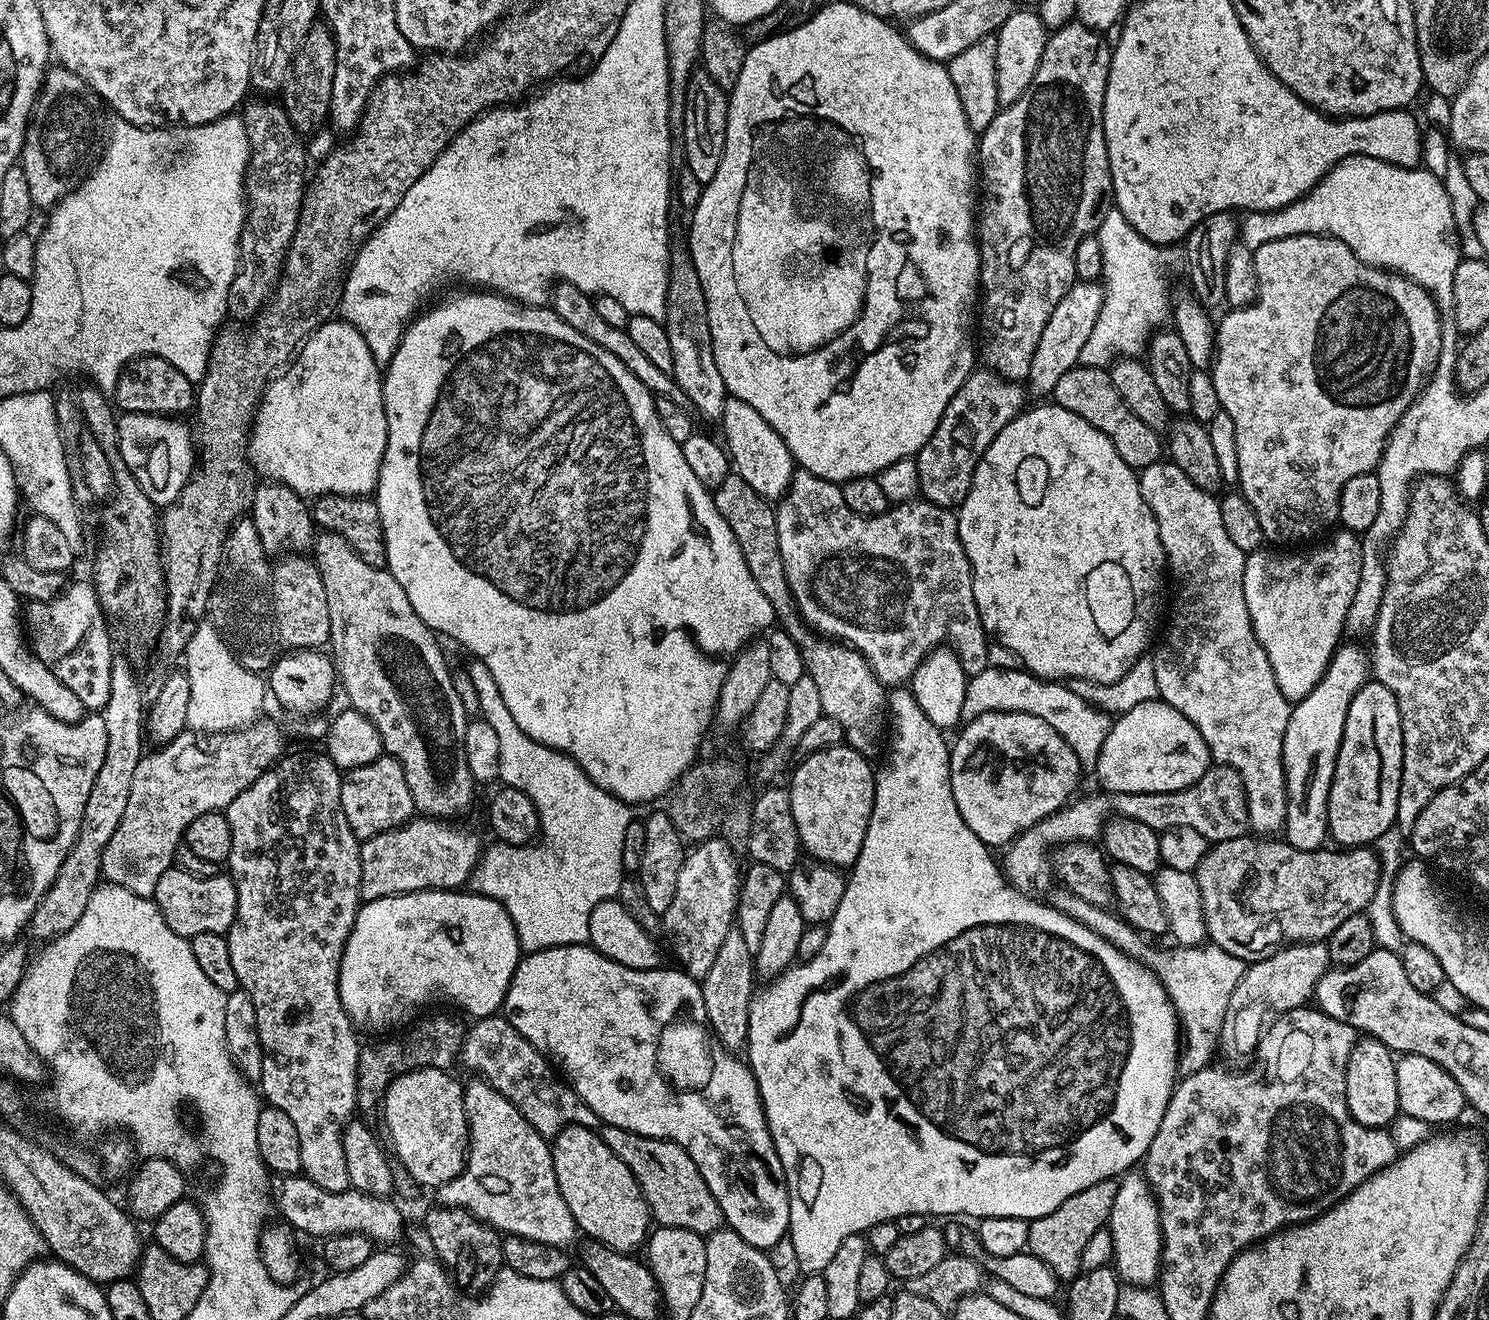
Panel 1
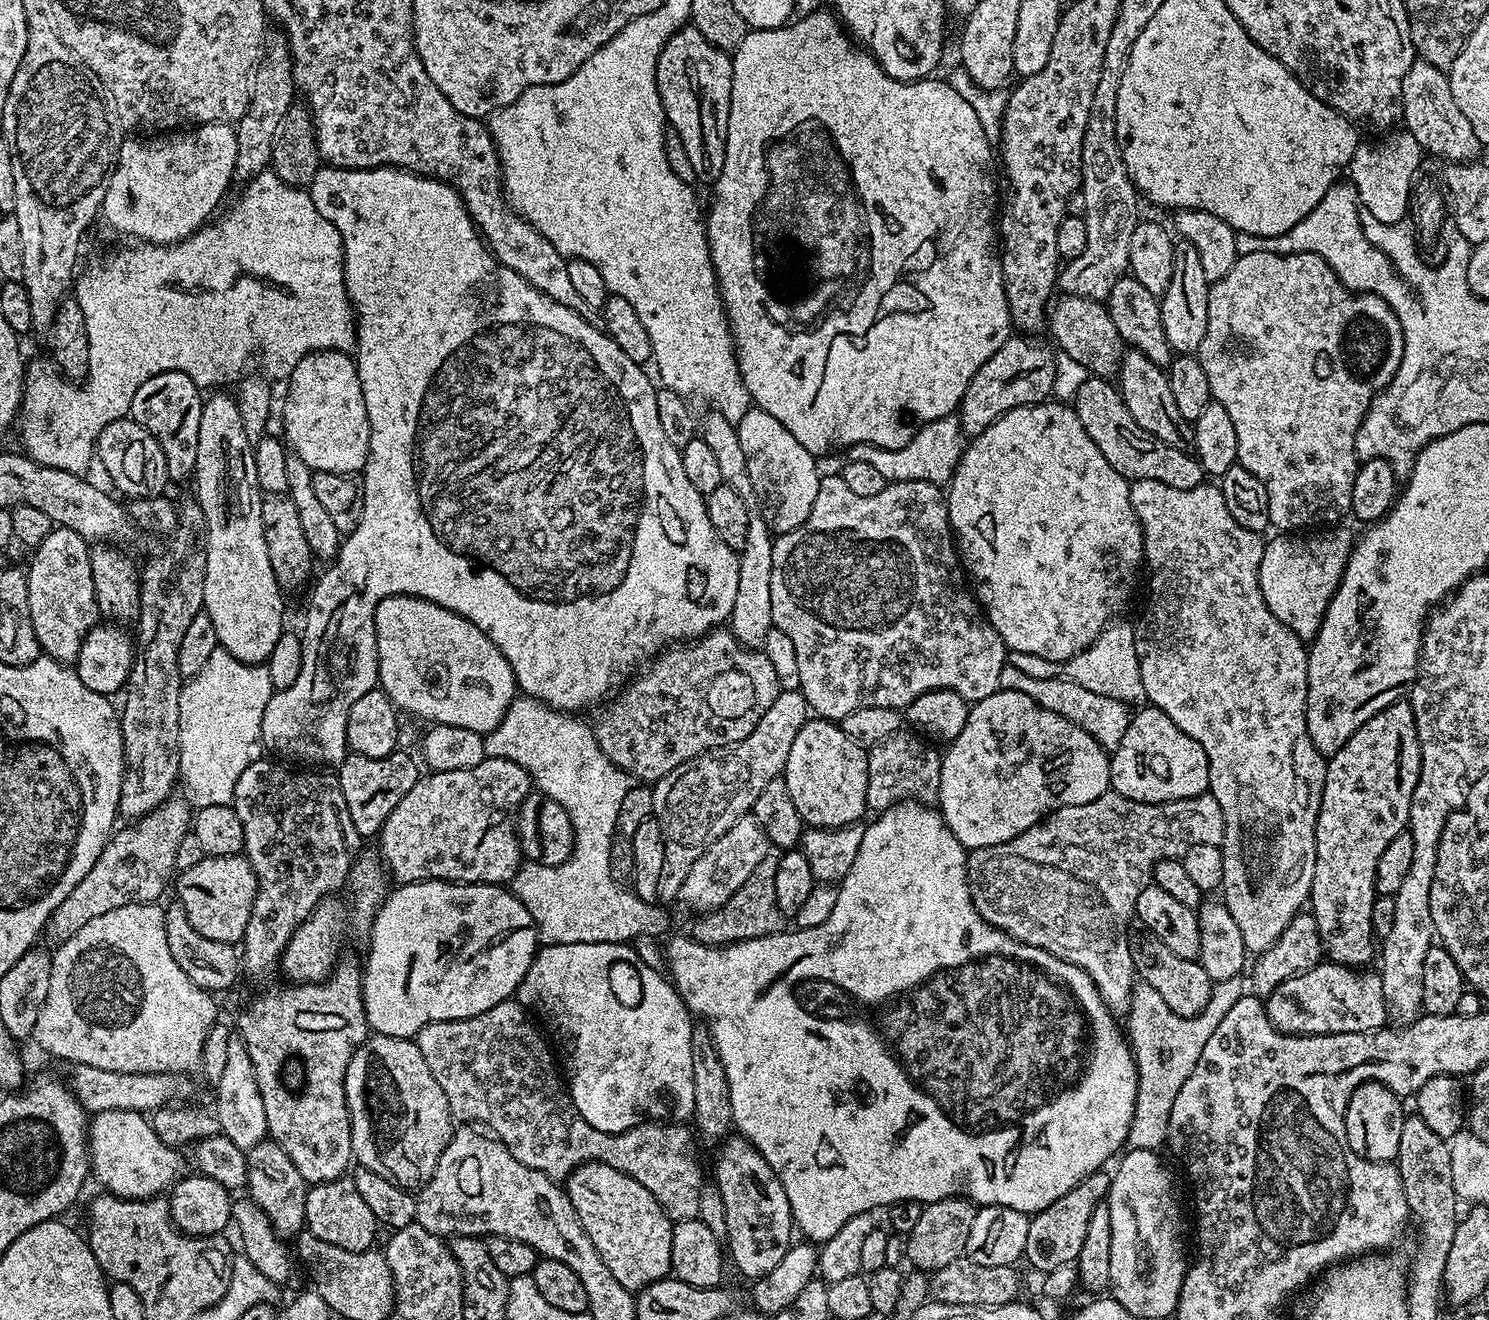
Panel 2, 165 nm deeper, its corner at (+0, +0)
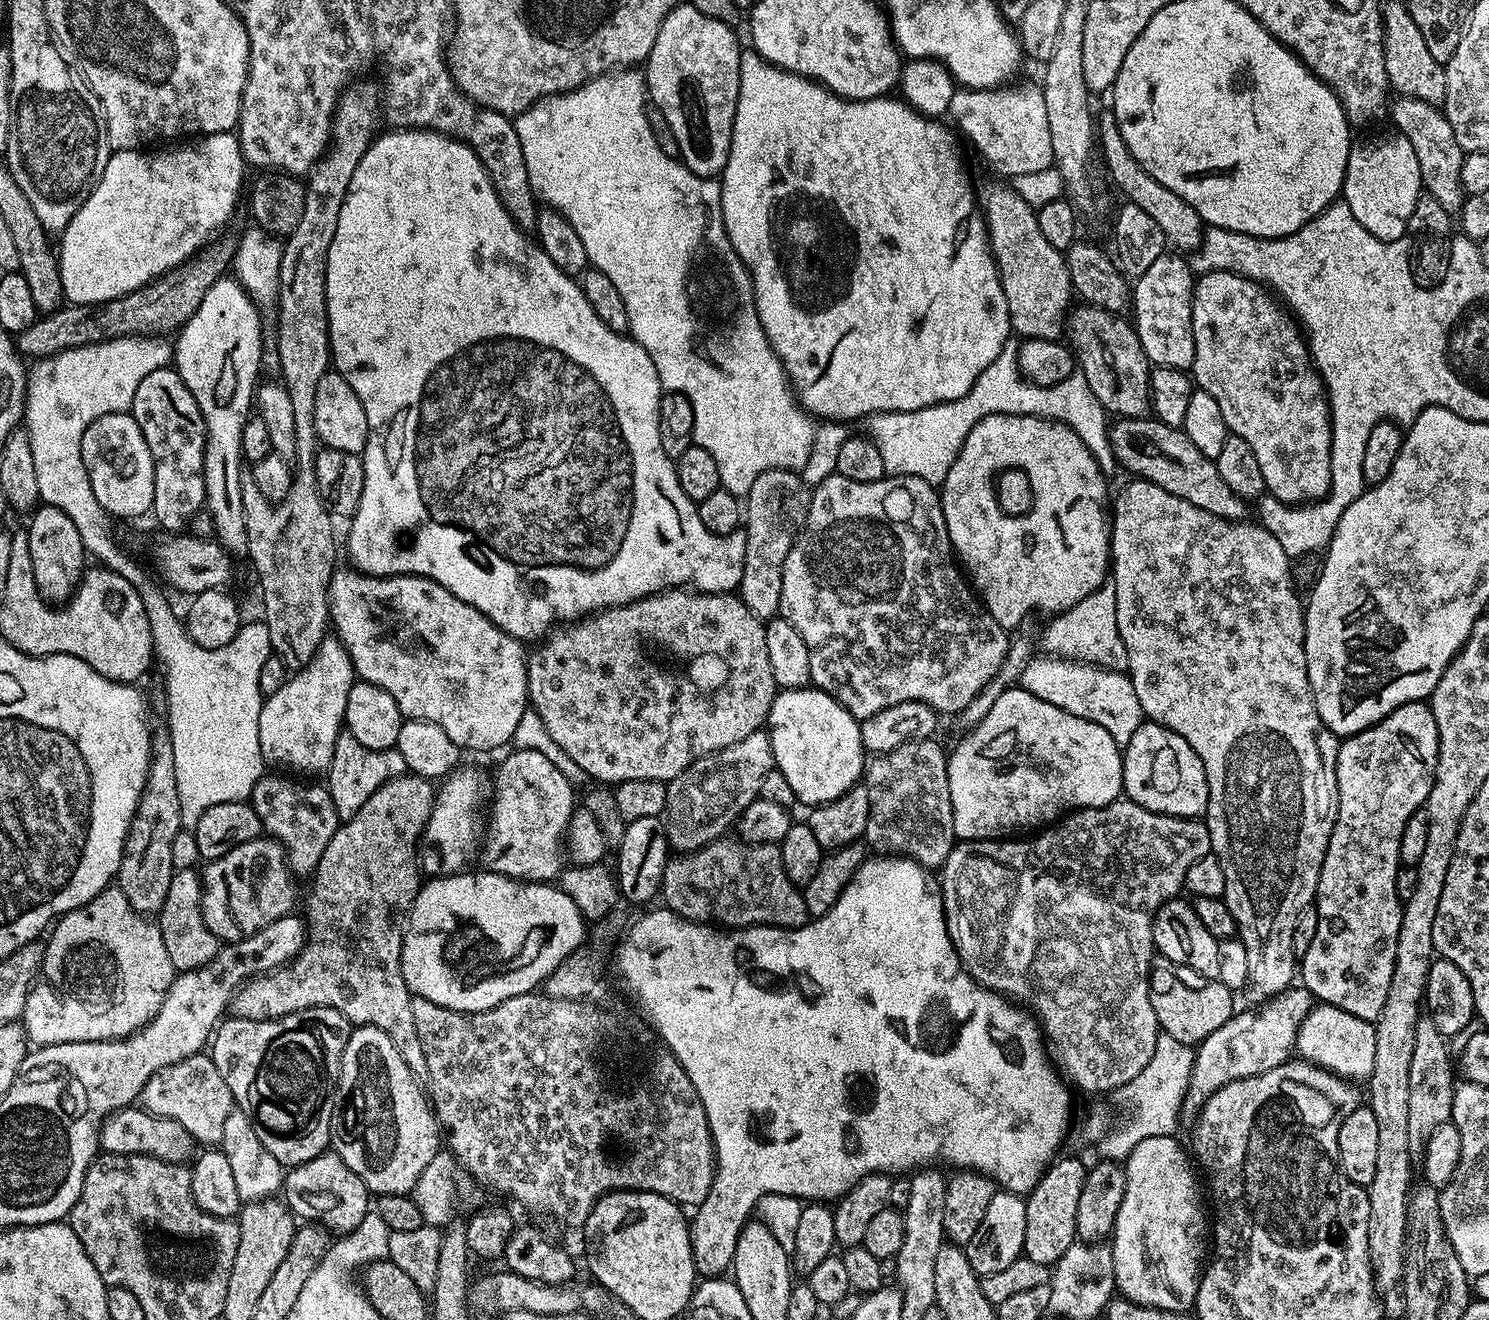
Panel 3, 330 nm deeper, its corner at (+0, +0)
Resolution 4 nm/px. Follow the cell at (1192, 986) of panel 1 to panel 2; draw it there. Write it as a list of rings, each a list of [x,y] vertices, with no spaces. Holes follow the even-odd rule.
[[[1240,976],[1217,981],[1211,990],[1210,999],[1198,1015],[1182,1016],[1174,1014],[1163,1001],[1154,986],[1137,981],[1132,988],[1131,1002],[1126,1014],[1128,1019],[1128,1040],[1136,1060],[1137,1092],[1134,1118],[1128,1135],[1127,1145],[1131,1149],[1161,1149],[1167,1141],[1170,1111],[1178,1090],[1182,1088],[1194,1066],[1207,1039],[1214,1034],[1227,1011],[1245,993]]]

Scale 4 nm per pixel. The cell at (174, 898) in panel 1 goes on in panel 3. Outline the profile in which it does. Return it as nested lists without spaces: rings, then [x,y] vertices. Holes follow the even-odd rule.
[[[271,838],[251,840],[203,865],[202,918],[221,942],[241,940],[295,909],[292,908],[296,904],[295,882],[279,842]]]

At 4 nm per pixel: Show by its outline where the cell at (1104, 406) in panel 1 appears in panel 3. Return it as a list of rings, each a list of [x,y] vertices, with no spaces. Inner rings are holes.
[[[1116,418],[1111,421],[1108,440],[1116,455],[1116,463],[1133,477],[1154,482],[1154,486],[1162,486],[1162,490],[1170,490],[1170,494],[1178,494],[1178,498],[1186,498],[1193,506],[1202,510],[1210,510],[1210,514],[1218,514],[1218,518],[1227,520],[1244,520],[1249,505],[1218,474],[1215,460],[1206,458],[1194,442],[1184,433],[1183,428],[1166,426],[1155,418]]]

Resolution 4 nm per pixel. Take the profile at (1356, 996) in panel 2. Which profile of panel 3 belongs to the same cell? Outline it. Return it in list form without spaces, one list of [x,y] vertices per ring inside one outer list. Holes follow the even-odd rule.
[[[1293,986],[1253,1007],[1253,1012],[1237,1011],[1225,1024],[1218,1026],[1218,1030],[1214,1030],[1214,1034],[1210,1034],[1195,1049],[1193,1072],[1181,1104],[1179,1123],[1195,1125],[1205,1102],[1230,1081],[1266,1074],[1266,1070],[1274,1070],[1285,1063],[1293,1055],[1298,1030],[1313,1006],[1314,998],[1308,989]]]

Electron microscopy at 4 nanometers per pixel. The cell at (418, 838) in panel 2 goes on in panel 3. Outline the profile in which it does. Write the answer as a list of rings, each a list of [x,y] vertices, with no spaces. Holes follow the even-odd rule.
[[[516,748],[494,776],[494,799],[486,820],[482,845],[483,867],[489,872],[521,882],[552,882],[566,868],[568,823],[578,800],[572,797],[573,781],[567,780],[538,750]]]

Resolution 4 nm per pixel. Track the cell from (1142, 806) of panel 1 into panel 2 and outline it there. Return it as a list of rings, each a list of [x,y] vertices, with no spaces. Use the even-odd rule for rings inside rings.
[[[1106,791],[1094,802],[1086,802],[1082,806],[1066,806],[1044,817],[1039,824],[1030,826],[1022,834],[1018,834],[1010,842],[1002,842],[998,846],[986,846],[985,848],[973,848],[968,852],[968,886],[972,889],[972,905],[978,910],[978,914],[987,924],[1000,928],[1003,932],[1011,934],[1015,940],[1021,940],[1024,944],[1044,948],[1047,952],[1053,952],[1072,964],[1077,964],[1096,983],[1100,996],[1113,1014],[1124,1014],[1129,1010],[1132,988],[1137,979],[1136,967],[1130,958],[1130,946],[1128,945],[1128,923],[1133,923],[1136,914],[1136,899],[1142,890],[1147,888],[1154,876],[1156,863],[1160,860],[1174,860],[1182,858],[1186,850],[1190,850],[1192,844],[1220,844],[1224,837],[1224,823],[1222,822],[1222,806],[1218,806],[1218,798],[1214,798],[1211,792],[1203,792],[1201,796],[1194,798],[1182,798],[1171,800],[1165,804],[1147,804],[1126,798],[1114,791]]]

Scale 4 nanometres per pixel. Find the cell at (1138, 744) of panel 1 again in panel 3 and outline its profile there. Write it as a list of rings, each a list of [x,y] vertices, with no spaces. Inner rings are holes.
[[[1145,722],[1134,730],[1134,738],[1123,745],[1123,795],[1148,812],[1161,812],[1164,816],[1200,818],[1208,811],[1208,783],[1202,758],[1194,754],[1190,742],[1174,730],[1161,724]]]

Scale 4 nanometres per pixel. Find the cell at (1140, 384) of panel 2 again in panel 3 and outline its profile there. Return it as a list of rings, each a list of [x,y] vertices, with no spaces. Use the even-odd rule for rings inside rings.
[[[1087,302],[1079,306],[1073,307],[1068,313],[1066,340],[1076,354],[1079,371],[1086,382],[1090,382],[1090,390],[1094,390],[1094,398],[1102,402],[1105,412],[1117,417],[1147,417],[1152,407],[1152,368],[1142,350],[1142,342],[1138,342],[1135,327],[1123,315],[1095,308]]]

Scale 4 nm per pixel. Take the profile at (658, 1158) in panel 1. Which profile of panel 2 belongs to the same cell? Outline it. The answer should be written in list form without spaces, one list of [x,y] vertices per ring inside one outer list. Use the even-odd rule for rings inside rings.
[[[509,998],[470,1018],[428,1024],[414,1037],[418,1050],[422,1050],[422,1058],[426,1058],[426,1066],[430,1066],[430,1074],[434,1074],[438,1086],[442,1086],[442,1094],[446,1094],[453,1117],[460,1122],[483,1126],[501,1140],[524,1166],[530,1166],[552,1180],[567,1181],[575,1168],[593,1160],[614,1166],[614,1170],[622,1170],[622,1174],[634,1178],[634,1182],[642,1182],[642,1186],[646,1186],[646,1190],[650,1190],[650,1194],[654,1194],[656,1201],[662,1205],[669,1220],[697,1219],[698,1197],[702,1194],[706,1176],[700,1169],[697,1137],[693,1129],[684,1122],[645,1122],[625,1132],[594,1130],[594,1126],[578,1114],[561,1073],[560,1076],[556,1073],[552,1052],[544,1041],[545,1033],[540,1033],[528,1021],[528,1016],[529,1009],[523,1008],[515,998]]]

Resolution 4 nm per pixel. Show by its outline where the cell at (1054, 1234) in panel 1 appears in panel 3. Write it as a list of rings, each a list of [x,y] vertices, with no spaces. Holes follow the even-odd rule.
[[[1076,1156],[1057,1158],[1042,1174],[1038,1186],[1026,1196],[1026,1238],[1023,1255],[1039,1264],[1054,1265],[1070,1246],[1077,1243],[1076,1219],[1078,1197],[1082,1195],[1082,1182],[1086,1182],[1088,1168]]]

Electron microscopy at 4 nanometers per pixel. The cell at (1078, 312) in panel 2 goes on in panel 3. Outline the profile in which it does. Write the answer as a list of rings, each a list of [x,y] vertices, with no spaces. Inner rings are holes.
[[[1000,182],[1004,184],[992,184],[988,188],[988,193],[982,199],[982,211],[984,213],[984,222],[988,225],[988,245],[992,248],[992,257],[996,259],[996,269],[1000,275],[1002,282],[1002,290],[1006,294],[1006,306],[1010,310],[1010,322],[1012,323],[1012,331],[1020,338],[1033,340],[1034,338],[1042,338],[1043,340],[1060,340],[1065,335],[1066,325],[1068,323],[1068,313],[1074,304],[1074,293],[1072,290],[1072,279],[1070,278],[1070,270],[1068,269],[1068,261],[1065,253],[1054,246],[1050,246],[1046,242],[1042,229],[1038,227],[1038,218],[1036,217],[1036,209],[1027,204],[1026,200],[1015,192],[1013,185],[1008,182]]]

